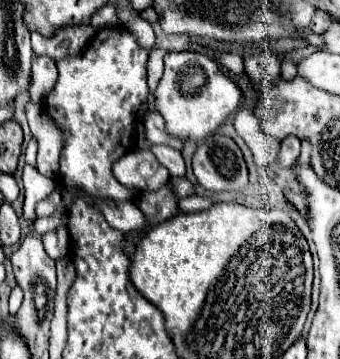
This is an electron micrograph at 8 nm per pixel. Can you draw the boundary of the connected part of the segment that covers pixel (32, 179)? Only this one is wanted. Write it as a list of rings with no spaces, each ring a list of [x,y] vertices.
[[[30,165],[24,167],[24,177],[22,177],[22,179],[24,179],[24,189],[26,189],[24,215],[26,215],[26,219],[28,219],[30,223],[34,223],[34,221],[36,221],[36,215],[34,215],[36,203],[42,201],[42,199],[46,199],[46,197],[54,191],[56,183],[54,183],[52,179],[48,179],[48,177],[40,175],[38,169],[34,169],[34,167],[30,167]]]

